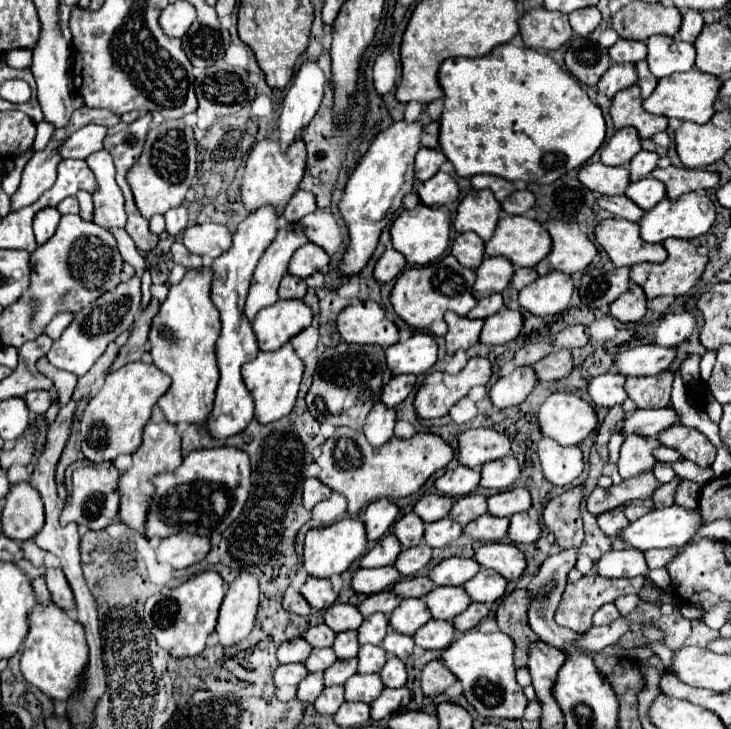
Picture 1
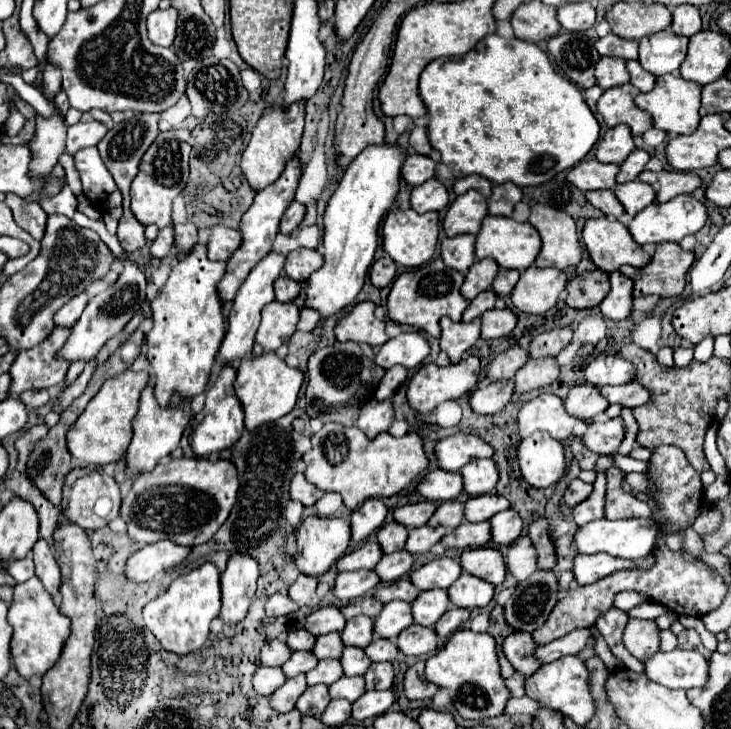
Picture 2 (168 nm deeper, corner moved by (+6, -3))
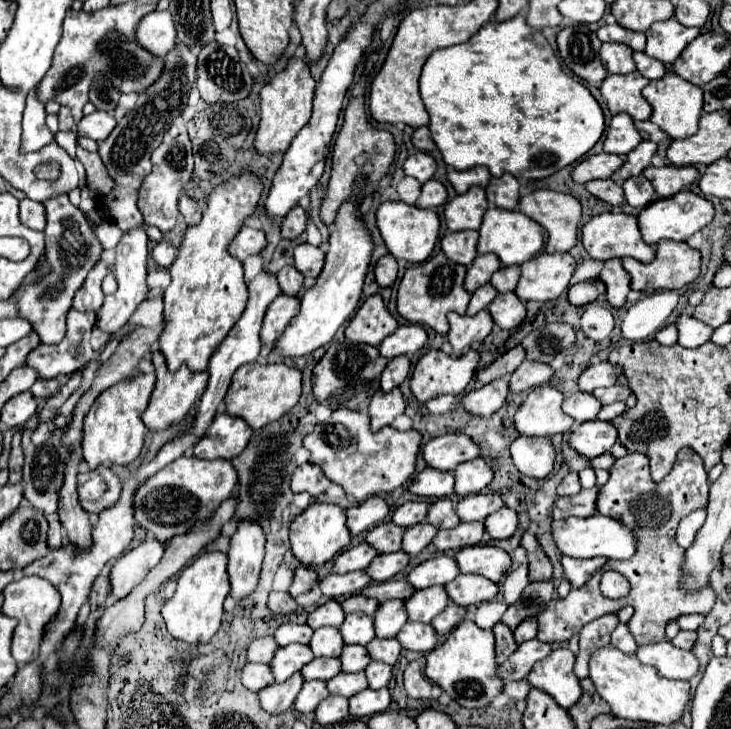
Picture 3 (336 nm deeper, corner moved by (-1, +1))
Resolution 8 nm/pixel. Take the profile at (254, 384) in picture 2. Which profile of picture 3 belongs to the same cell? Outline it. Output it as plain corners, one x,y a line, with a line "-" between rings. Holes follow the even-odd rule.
245,364
233,374
233,382
225,396
225,414
243,418
253,430
263,428
269,422
279,420
289,412
301,396
301,372
297,368
287,368
285,364

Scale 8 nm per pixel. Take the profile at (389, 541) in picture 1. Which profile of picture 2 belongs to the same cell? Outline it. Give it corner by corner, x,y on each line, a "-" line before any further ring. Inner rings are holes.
368,540
362,548
342,556
338,560
338,570
360,570
360,568
372,570
382,556
384,556
382,546
376,540

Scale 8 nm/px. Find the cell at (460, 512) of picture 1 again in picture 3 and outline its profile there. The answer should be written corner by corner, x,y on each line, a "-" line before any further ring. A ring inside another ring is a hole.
439,498
437,502
433,502
427,510
427,518
429,524
433,524
435,528
453,528
457,526
461,520
455,514
455,506
449,498

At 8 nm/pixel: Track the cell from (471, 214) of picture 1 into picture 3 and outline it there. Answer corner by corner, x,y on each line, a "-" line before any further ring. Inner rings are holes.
471,186
465,194
457,194
445,204
445,222
451,232
459,230
479,230
481,218
487,210
485,190

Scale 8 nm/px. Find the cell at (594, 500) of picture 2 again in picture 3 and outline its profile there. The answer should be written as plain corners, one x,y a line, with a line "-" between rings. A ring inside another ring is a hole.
589,488
589,490
581,490
575,496
557,496
553,504
553,518
563,520
569,516
579,516
579,518
591,516
595,512
597,492
599,492
597,488

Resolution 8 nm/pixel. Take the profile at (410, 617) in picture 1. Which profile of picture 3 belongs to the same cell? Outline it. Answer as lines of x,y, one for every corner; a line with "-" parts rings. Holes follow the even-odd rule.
383,602
373,616
375,622
375,636
377,638
395,638
397,632
407,622
407,614
403,602

